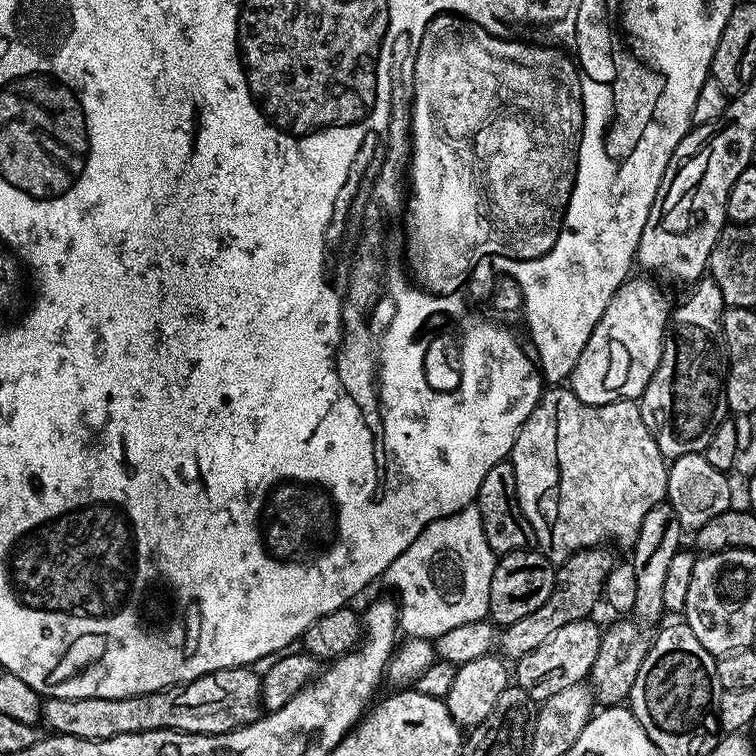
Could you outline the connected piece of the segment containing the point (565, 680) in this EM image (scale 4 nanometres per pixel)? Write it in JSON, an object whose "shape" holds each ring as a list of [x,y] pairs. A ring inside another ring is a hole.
{"shape":[[[589,618],[562,626],[562,630],[557,630],[542,646],[515,661],[515,687],[526,690],[532,700],[543,702],[558,694],[558,690],[566,690],[566,686],[585,683],[591,677],[594,658],[598,658],[598,646],[602,646],[604,637],[601,625],[594,621]]]}

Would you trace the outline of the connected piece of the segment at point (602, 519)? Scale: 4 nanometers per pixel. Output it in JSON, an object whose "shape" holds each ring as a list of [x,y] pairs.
{"shape":[[[568,386],[549,387],[540,397],[530,418],[526,418],[522,430],[518,430],[518,438],[512,447],[510,463],[514,470],[518,502],[522,506],[522,514],[526,514],[526,518],[534,530],[539,551],[543,552],[544,556],[557,566],[570,559],[575,552],[581,552],[583,548],[612,545],[617,549],[619,549],[618,547],[624,548],[624,550],[631,549],[638,538],[638,530],[642,530],[642,520],[646,518],[646,514],[650,514],[650,510],[654,510],[654,506],[665,503],[668,495],[668,464],[666,458],[658,450],[658,442],[654,442],[654,438],[642,418],[639,403],[636,400],[619,400],[609,404],[587,404],[577,398],[571,387]]]}

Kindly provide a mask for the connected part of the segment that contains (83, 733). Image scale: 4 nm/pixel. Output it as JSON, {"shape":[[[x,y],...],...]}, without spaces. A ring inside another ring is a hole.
{"shape":[[[252,666],[242,668],[223,668],[217,672],[211,672],[205,676],[200,676],[197,680],[191,680],[188,684],[178,684],[174,688],[163,688],[150,694],[138,694],[130,698],[58,698],[57,696],[47,697],[43,701],[43,723],[48,723],[53,733],[62,736],[73,736],[79,740],[109,740],[118,738],[122,734],[142,734],[143,732],[157,732],[158,730],[170,730],[171,732],[197,732],[198,734],[222,734],[235,728],[241,728],[247,724],[252,724],[260,719],[262,715],[262,676],[259,671]]]}

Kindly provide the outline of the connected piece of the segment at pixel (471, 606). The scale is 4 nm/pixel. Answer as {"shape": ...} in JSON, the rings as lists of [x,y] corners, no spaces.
{"shape":[[[475,506],[430,522],[408,549],[394,558],[386,573],[386,581],[396,591],[399,631],[408,638],[435,641],[446,630],[454,630],[454,626],[485,619],[490,602],[490,578],[497,559],[486,542],[482,518]]]}

